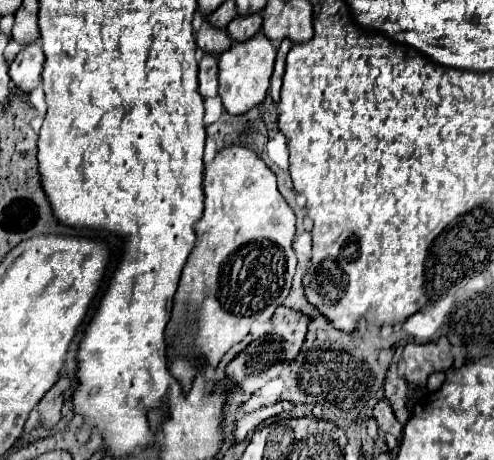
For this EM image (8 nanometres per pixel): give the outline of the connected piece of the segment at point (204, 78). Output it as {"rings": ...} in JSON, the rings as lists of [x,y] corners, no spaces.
{"rings":[[[205,53],[199,61],[199,93],[201,97],[217,95],[217,57]]]}

